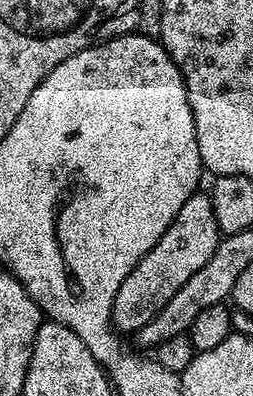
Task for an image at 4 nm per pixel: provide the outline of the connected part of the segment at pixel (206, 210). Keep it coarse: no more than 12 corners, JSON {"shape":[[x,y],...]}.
{"shape":[[192,194],[112,305],[132,336],[214,256],[211,197]]}

